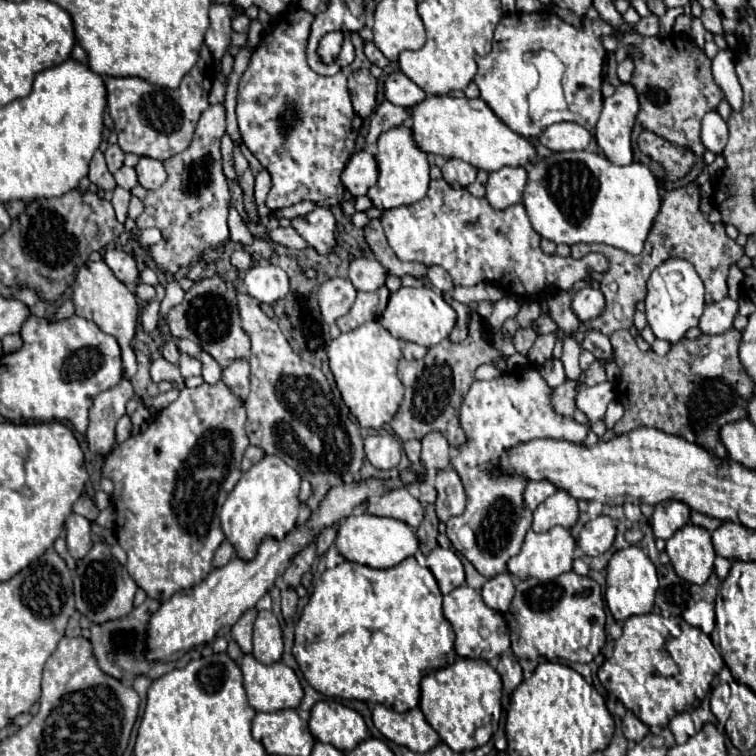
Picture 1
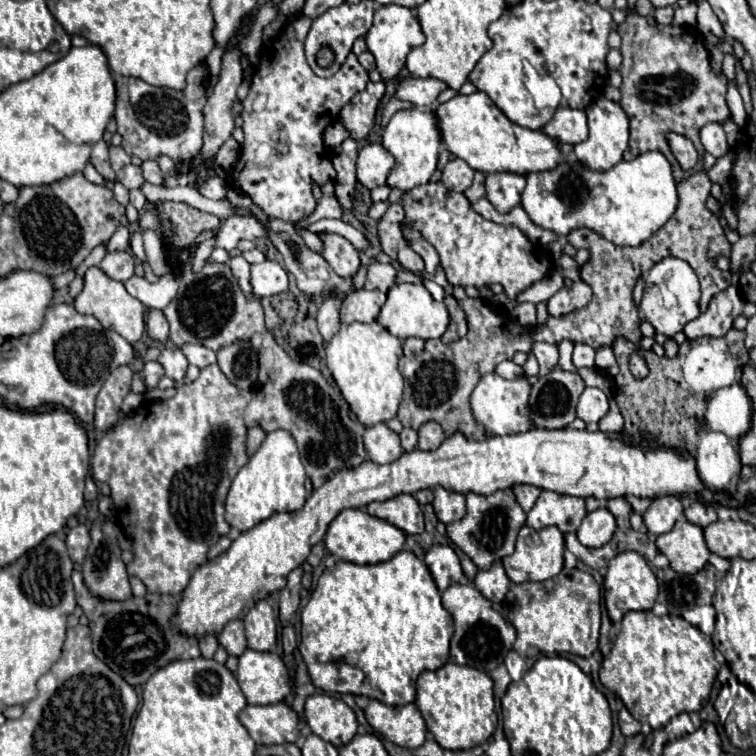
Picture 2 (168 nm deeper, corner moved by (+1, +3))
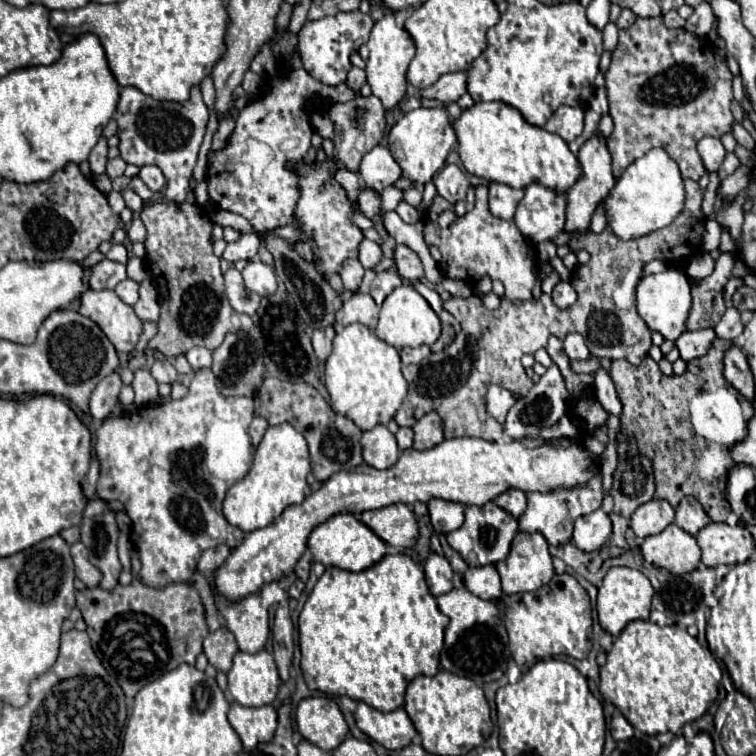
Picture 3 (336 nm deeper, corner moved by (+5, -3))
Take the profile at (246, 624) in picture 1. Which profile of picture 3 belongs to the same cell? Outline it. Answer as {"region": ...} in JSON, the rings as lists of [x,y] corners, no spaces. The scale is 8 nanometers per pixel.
{"region":[[[224,626],[210,632],[204,640],[204,654],[208,658],[208,664],[212,664],[216,670],[228,672],[236,652],[238,652],[238,644],[236,644],[232,632]]]}

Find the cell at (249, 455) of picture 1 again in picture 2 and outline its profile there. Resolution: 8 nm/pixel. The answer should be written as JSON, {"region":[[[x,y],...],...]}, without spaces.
{"region":[[[250,428],[248,430],[248,442],[246,442],[248,456],[252,456],[260,448],[260,444],[262,444],[264,438],[266,438],[266,432],[262,428]]]}

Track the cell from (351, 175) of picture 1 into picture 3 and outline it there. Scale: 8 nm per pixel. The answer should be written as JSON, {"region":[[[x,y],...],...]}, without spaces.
{"region":[[[376,146],[362,158],[358,174],[368,188],[382,192],[402,176],[402,170],[396,166],[396,160],[392,158],[388,146]]]}

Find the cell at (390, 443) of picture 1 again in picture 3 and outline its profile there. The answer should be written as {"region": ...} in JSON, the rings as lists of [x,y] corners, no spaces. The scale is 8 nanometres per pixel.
{"region":[[[374,426],[372,430],[366,430],[362,434],[362,450],[364,450],[364,460],[366,464],[370,464],[372,468],[378,470],[386,470],[390,466],[396,464],[398,460],[398,444],[394,434],[386,428],[386,426]]]}

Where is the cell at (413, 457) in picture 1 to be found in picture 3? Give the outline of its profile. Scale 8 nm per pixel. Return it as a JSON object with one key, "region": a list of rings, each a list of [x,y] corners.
{"region":[[[400,428],[400,430],[396,432],[398,448],[400,448],[400,450],[412,448],[412,438],[414,438],[414,432],[412,432],[412,428]]]}

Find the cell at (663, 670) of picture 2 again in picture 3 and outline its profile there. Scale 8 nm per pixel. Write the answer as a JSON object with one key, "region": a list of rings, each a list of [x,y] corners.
{"region":[[[650,620],[630,622],[616,638],[608,652],[608,662],[600,668],[599,691],[604,700],[612,702],[632,726],[644,734],[656,736],[660,732],[676,734],[684,724],[698,720],[718,696],[718,684],[722,678],[720,664],[708,648],[704,648],[684,628],[666,626],[660,628]]]}

